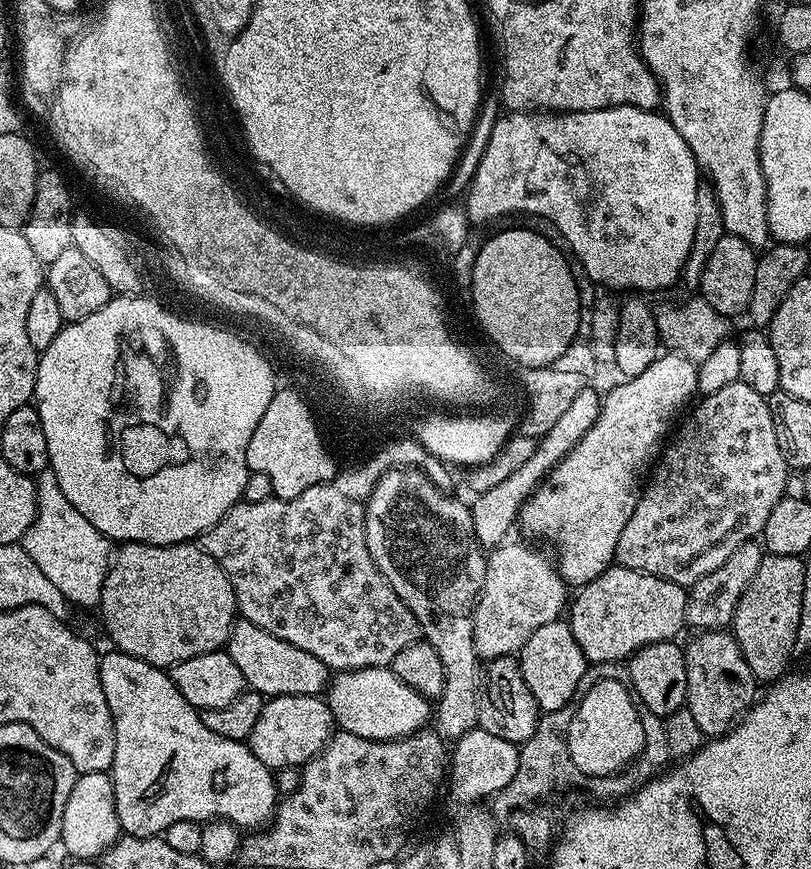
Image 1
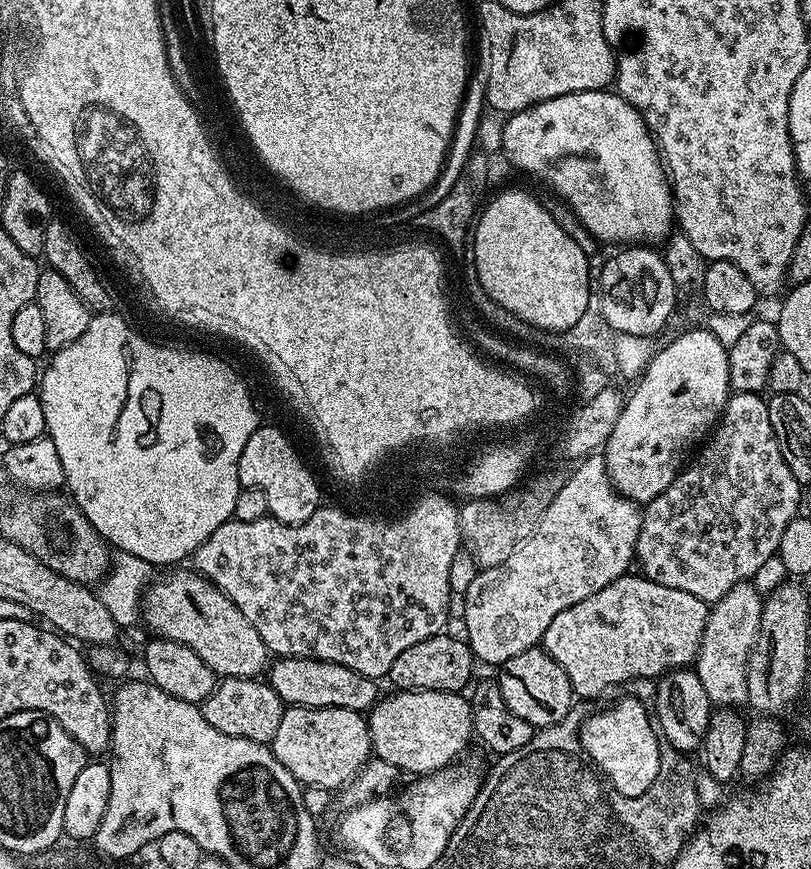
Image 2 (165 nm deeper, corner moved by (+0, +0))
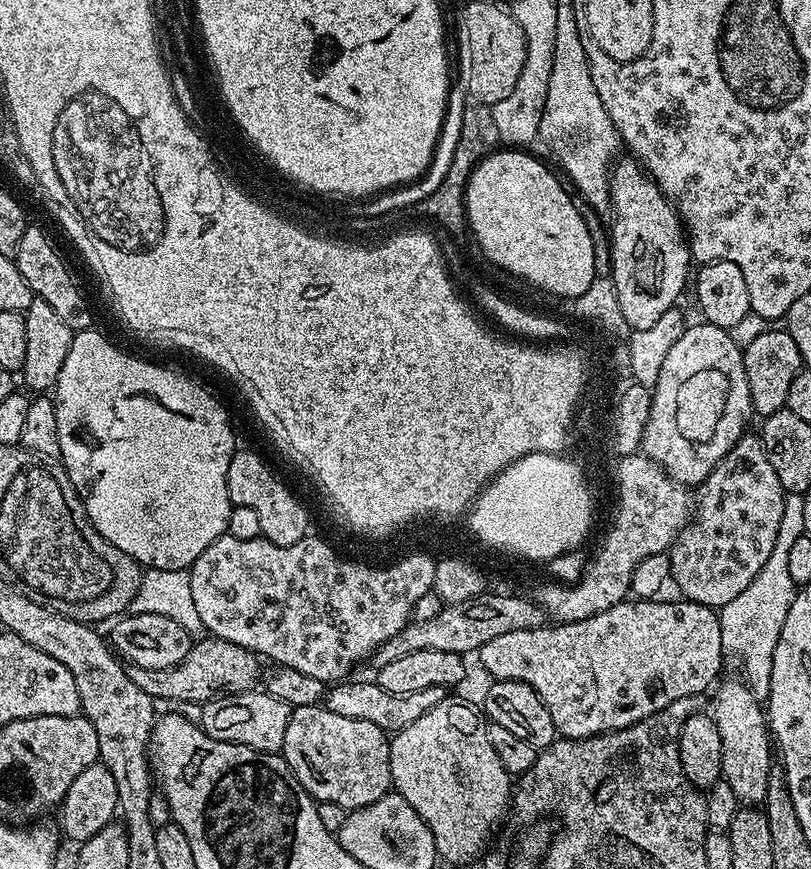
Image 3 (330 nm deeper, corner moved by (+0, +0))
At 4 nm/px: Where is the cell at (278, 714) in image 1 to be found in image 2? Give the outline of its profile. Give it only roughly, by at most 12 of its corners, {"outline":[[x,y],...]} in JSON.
{"outline":[[285,707],[270,747],[301,785],[340,790],[373,755],[367,719]]}

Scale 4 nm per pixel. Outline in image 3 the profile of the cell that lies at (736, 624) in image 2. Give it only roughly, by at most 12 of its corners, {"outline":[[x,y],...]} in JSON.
{"outline":[[743,679],[715,685],[722,779],[756,806],[774,766],[766,712]]}

